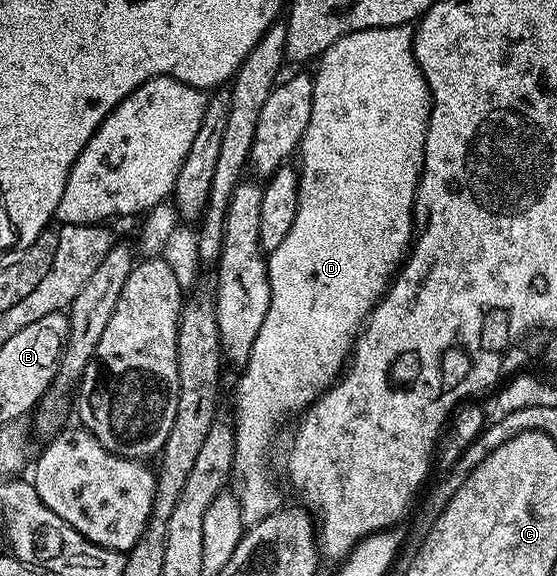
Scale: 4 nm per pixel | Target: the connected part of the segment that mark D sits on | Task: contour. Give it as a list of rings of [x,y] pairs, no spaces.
[[[411,25],[407,26],[387,26],[386,28],[370,28],[369,30],[359,30],[353,34],[342,36],[337,42],[332,45],[325,54],[320,55],[318,65],[320,67],[314,70],[314,77],[312,83],[314,84],[314,96],[312,97],[312,107],[310,108],[310,124],[306,128],[304,138],[300,142],[300,149],[298,151],[298,159],[300,158],[301,166],[298,166],[298,189],[296,192],[296,203],[298,204],[298,212],[294,216],[294,225],[290,227],[290,233],[287,234],[286,240],[282,240],[282,244],[278,244],[278,248],[274,248],[267,255],[266,261],[268,264],[268,279],[270,280],[270,308],[266,312],[266,320],[262,320],[262,328],[258,328],[258,337],[254,340],[254,348],[250,348],[250,356],[248,357],[248,365],[243,367],[240,378],[240,383],[236,386],[236,418],[234,417],[234,438],[236,440],[236,455],[232,461],[232,473],[238,479],[240,477],[240,490],[238,489],[238,497],[240,500],[240,515],[244,521],[245,527],[258,524],[262,520],[266,520],[266,516],[270,516],[275,510],[281,509],[282,502],[276,495],[276,486],[268,479],[268,466],[264,462],[260,462],[260,457],[268,450],[268,445],[272,442],[272,437],[276,434],[276,429],[283,424],[284,418],[288,418],[291,414],[295,416],[303,415],[304,412],[312,405],[316,399],[321,398],[323,394],[327,393],[334,385],[336,380],[340,377],[342,371],[345,369],[346,363],[349,361],[352,348],[356,344],[356,338],[359,337],[361,330],[364,329],[368,315],[372,313],[376,305],[384,297],[384,293],[389,288],[393,278],[396,277],[401,266],[404,265],[404,259],[410,253],[410,247],[414,241],[414,211],[416,209],[416,189],[420,183],[420,173],[424,167],[424,137],[428,131],[428,117],[432,111],[432,93],[428,91],[428,85],[424,79],[424,73],[420,71],[420,66],[416,62],[416,57],[412,51],[412,35],[414,33]]]

